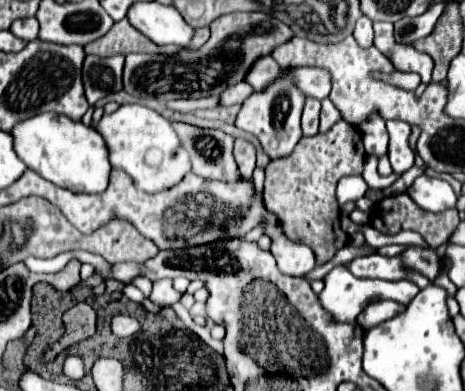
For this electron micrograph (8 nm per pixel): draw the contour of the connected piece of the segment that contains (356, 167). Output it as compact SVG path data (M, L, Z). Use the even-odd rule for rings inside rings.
M338 121L330 131L314 137L304 137L296 151L286 159L270 161L264 181L264 205L276 213L282 231L290 241L304 243L318 255L318 265L330 261L336 251L346 243L346 235L340 233L340 207L336 201L336 185L344 175L360 175L364 167L364 143L360 131Z

